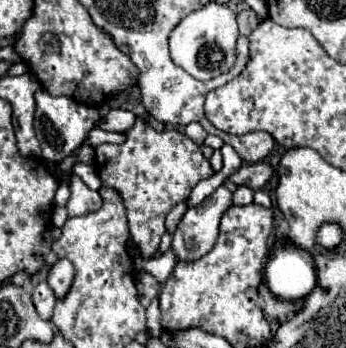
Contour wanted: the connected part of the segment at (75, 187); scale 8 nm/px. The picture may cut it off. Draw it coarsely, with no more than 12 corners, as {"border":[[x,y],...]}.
{"border":[[79,176],[71,178],[69,216],[85,216],[101,206],[99,192]]}

